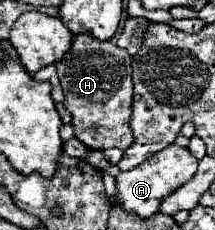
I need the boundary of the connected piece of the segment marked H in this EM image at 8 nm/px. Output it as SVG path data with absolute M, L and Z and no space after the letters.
M80 34L74 38L68 54L54 66L64 90L62 104L72 114L74 136L90 150L126 150L134 142L128 126L132 112L132 68L128 52L112 42L100 42L90 34Z

